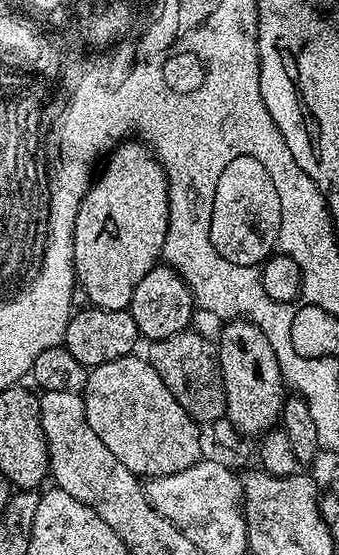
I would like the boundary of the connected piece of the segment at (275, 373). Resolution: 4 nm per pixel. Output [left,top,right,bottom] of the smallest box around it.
[216,319,288,435]

